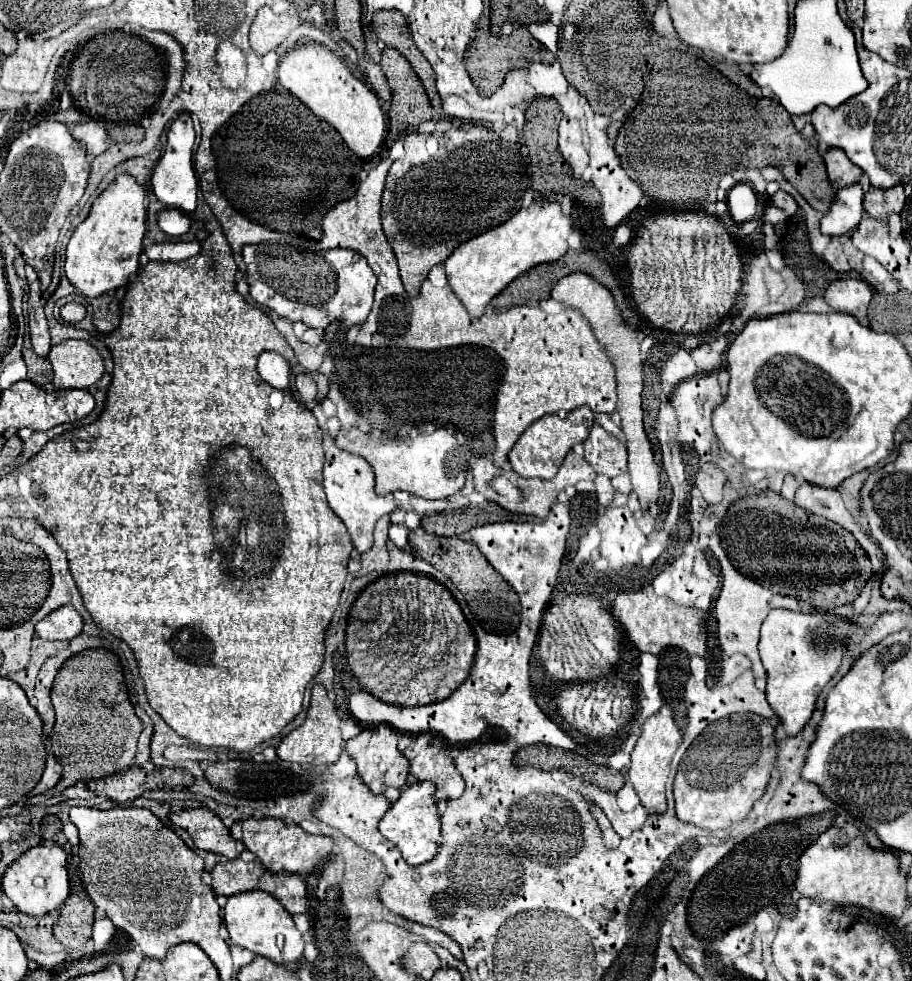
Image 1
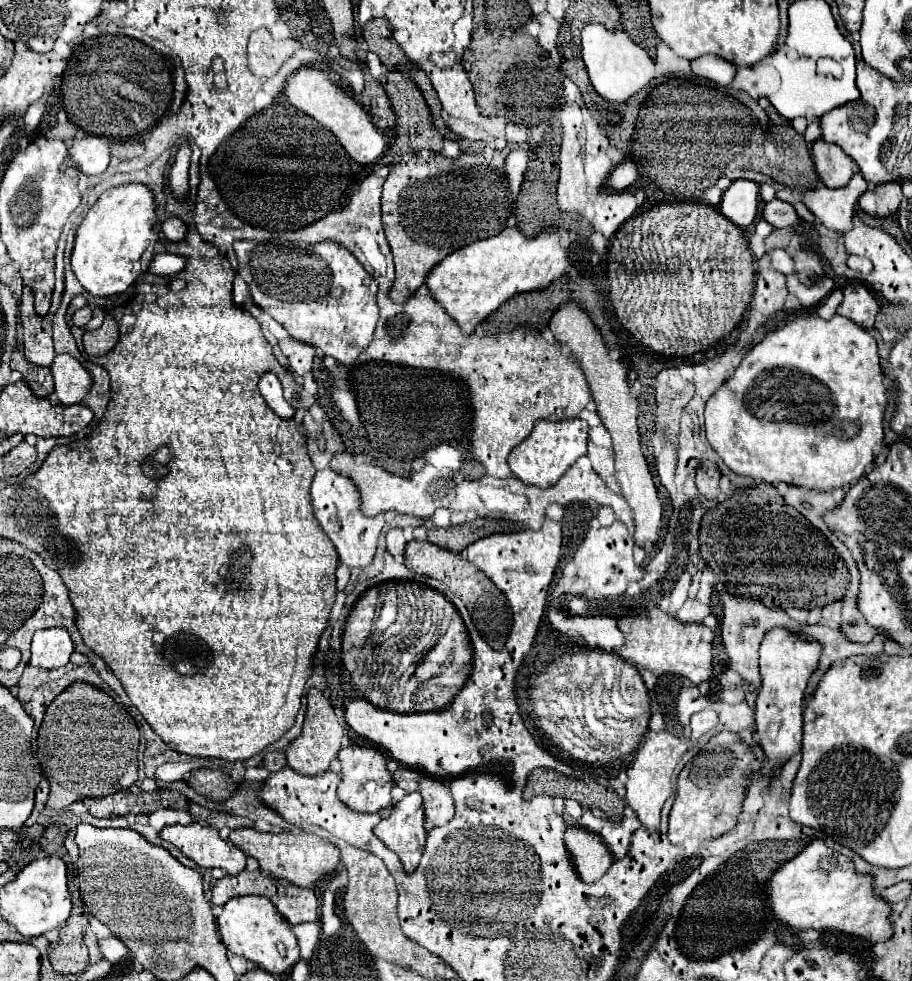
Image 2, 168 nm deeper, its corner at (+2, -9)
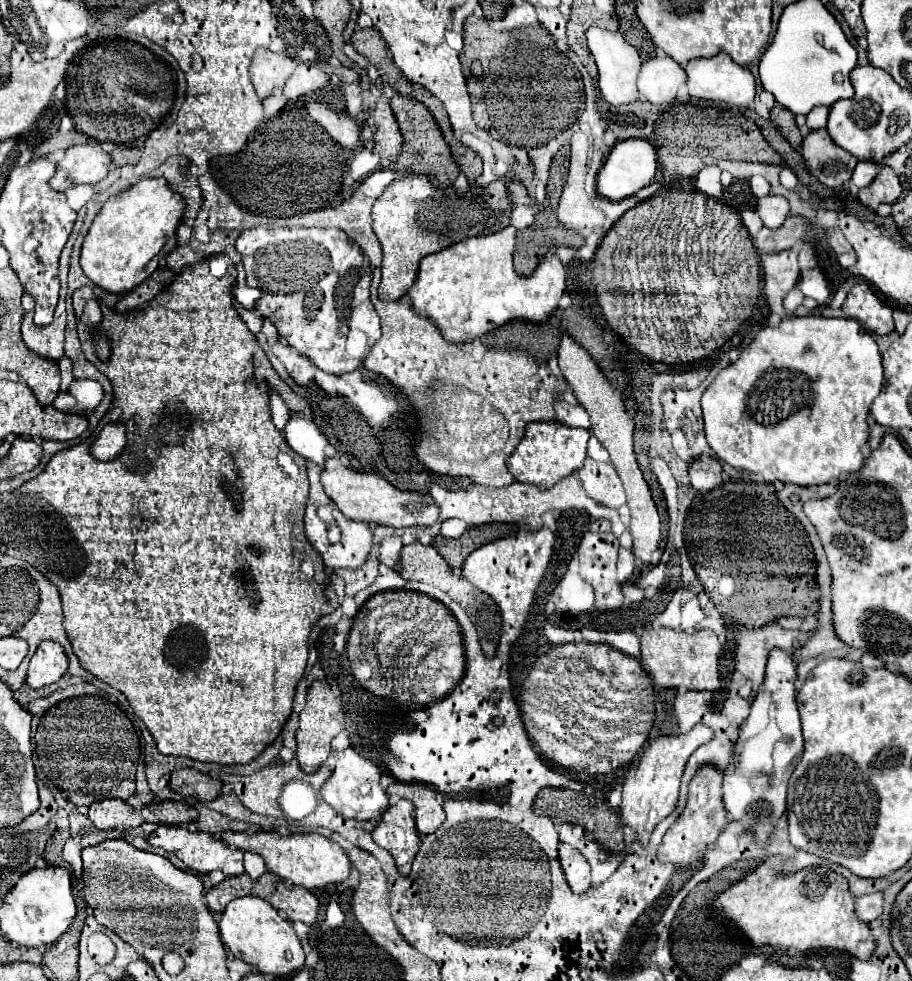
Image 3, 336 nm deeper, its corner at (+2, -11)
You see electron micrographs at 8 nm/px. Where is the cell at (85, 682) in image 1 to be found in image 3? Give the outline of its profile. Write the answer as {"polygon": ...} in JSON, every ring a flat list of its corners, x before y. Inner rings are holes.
{"polygon":[[98,696,58,702,40,718,34,740,42,772,74,806,90,806,90,802,106,798,128,800,134,794,140,742,132,722,116,704]]}

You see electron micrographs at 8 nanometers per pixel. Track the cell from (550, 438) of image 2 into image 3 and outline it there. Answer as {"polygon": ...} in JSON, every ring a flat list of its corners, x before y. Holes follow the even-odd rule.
{"polygon":[[532,422,526,426,526,434,510,456,508,470,514,480,534,484,538,488,552,488,564,476,576,472,586,458,586,442,590,432,584,428,568,428,558,422]]}

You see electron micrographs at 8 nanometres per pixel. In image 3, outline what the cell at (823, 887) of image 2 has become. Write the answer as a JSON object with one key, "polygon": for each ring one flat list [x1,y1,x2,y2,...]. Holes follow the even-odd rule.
{"polygon":[[784,856,768,858,752,874,722,892,712,906,742,928,754,946,768,944,800,952,832,948,868,960,876,950,876,940,870,934,870,926,854,912,854,896,850,894,848,880,826,866,784,874,782,864]]}

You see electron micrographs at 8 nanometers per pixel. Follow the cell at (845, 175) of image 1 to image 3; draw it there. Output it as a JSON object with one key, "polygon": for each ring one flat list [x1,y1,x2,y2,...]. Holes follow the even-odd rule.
{"polygon":[[826,130,810,132,802,140,802,156,812,176,830,188,844,186,858,162,852,154,836,146]]}

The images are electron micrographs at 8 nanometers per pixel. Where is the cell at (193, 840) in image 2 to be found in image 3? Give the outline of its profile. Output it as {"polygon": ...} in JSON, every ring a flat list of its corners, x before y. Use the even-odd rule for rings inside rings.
{"polygon":[[158,826,150,836,148,842,152,846,160,846,170,854,176,854,190,870,200,872,200,874,208,874,212,870,222,870,226,876,240,876,244,874,244,854,240,854,238,848,224,844,222,840,216,840,212,834,208,832,200,832,200,830,186,830,182,826]]}

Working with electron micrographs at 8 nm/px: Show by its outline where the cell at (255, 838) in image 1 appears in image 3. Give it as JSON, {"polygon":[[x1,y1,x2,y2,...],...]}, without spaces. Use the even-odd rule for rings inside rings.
{"polygon":[[226,830,226,832,222,832,222,842,234,844,242,852,260,854,266,862,266,868,272,874,276,874,278,878,282,878,282,880,286,880,294,886,302,886,302,888,308,888,308,890,324,888,328,884,342,882,350,874,350,860,346,856,346,852,336,842,332,842,332,840,328,840,320,834,282,836,282,834,276,834,276,832,246,834,246,832]]}

